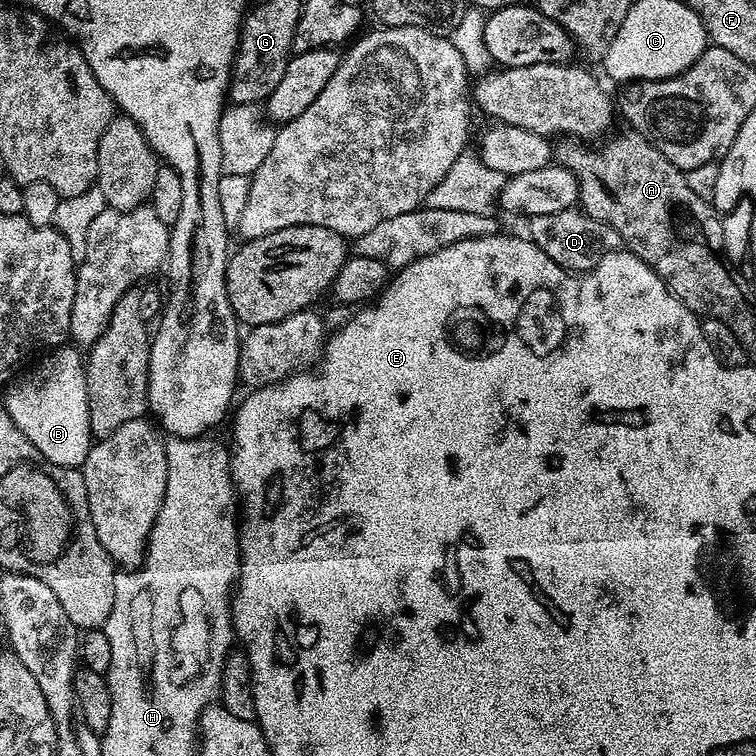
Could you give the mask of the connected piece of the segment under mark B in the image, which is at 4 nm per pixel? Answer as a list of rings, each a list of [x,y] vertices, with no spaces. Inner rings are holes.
[[[61,345],[51,349],[34,368],[16,379],[8,388],[2,402],[7,412],[14,419],[14,424],[22,430],[22,434],[34,443],[40,453],[48,461],[55,465],[66,466],[67,468],[83,467],[86,454],[94,442],[89,430],[89,399],[86,398],[85,359],[77,347],[73,345]]]

